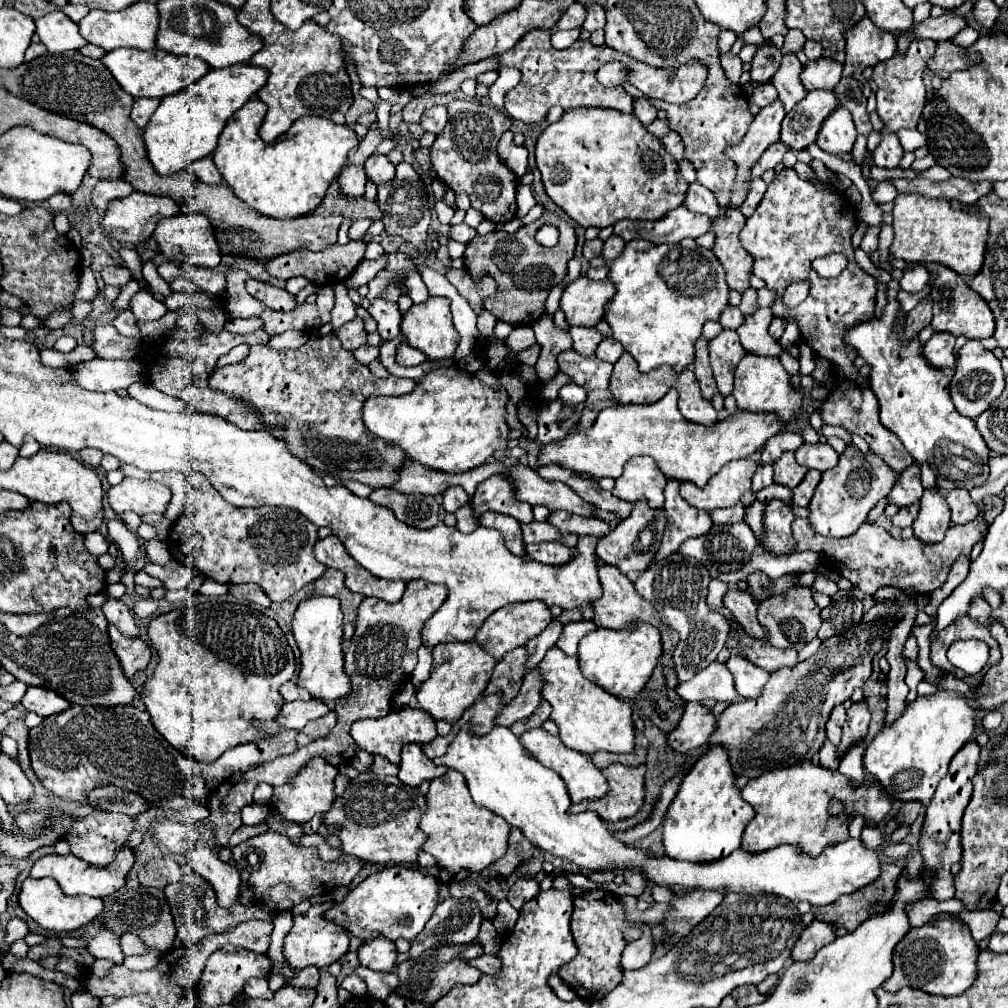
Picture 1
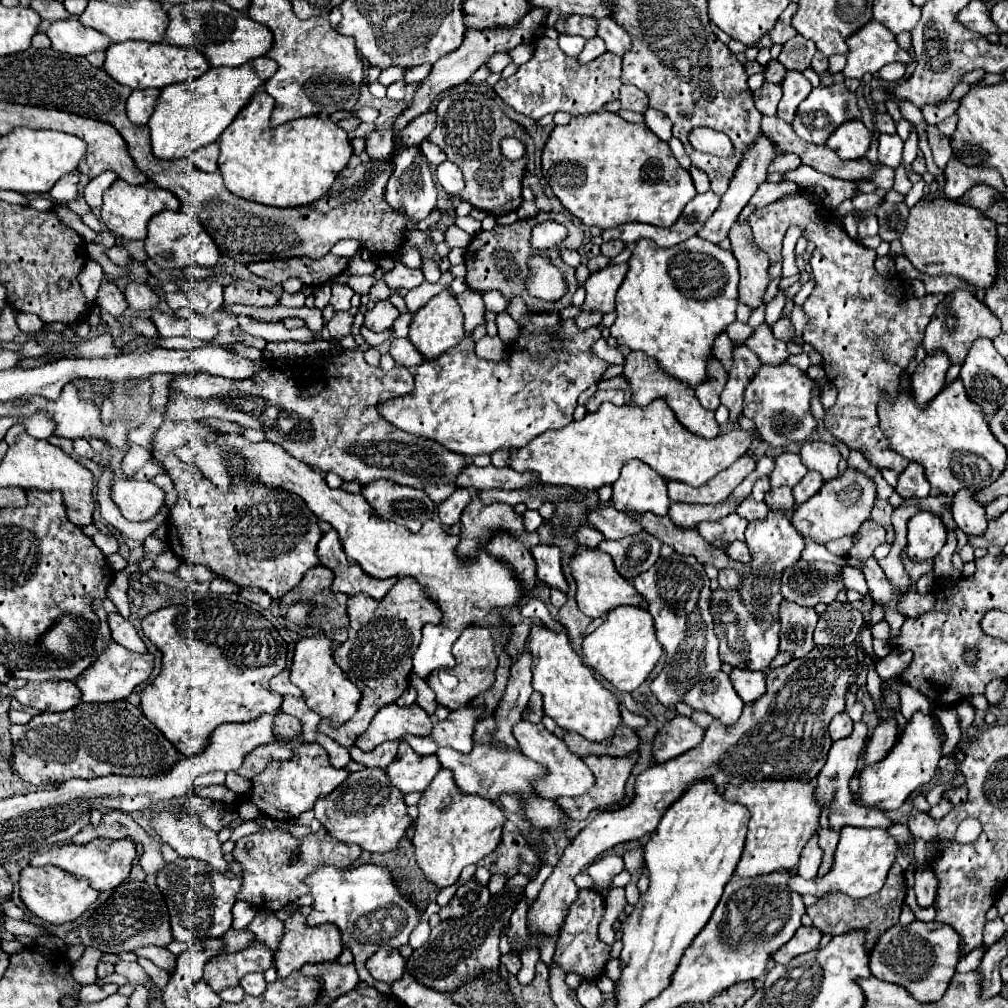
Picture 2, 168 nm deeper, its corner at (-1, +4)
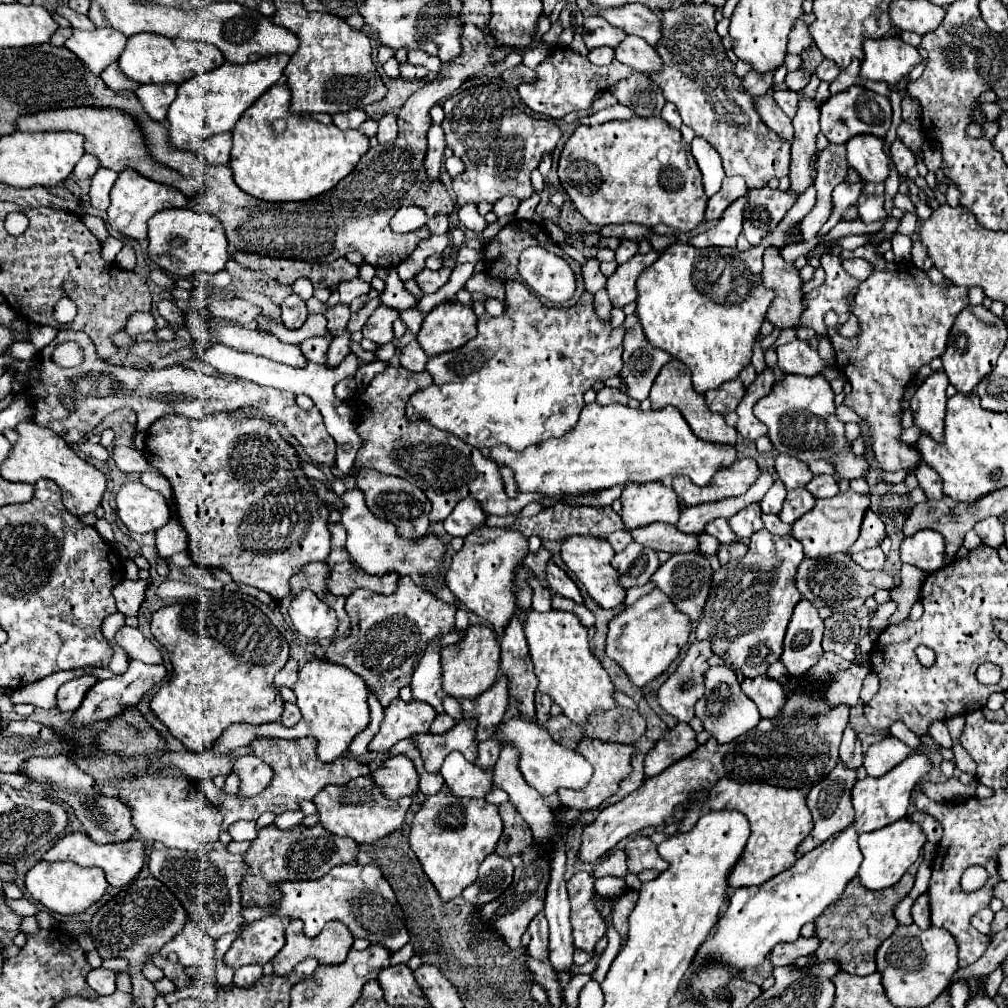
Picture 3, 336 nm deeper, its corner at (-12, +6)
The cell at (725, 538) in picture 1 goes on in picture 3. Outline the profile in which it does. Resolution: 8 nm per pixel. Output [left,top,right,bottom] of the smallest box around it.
[729,503,763,539]

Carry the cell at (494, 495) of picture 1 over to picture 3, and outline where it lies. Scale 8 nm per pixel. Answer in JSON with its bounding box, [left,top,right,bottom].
[445,525,527,635]

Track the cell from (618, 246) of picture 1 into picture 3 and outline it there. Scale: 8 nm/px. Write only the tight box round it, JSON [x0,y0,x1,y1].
[615,239,639,265]

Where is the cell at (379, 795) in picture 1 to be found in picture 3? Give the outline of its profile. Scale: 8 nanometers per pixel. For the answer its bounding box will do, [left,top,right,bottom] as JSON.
[313,777,411,843]

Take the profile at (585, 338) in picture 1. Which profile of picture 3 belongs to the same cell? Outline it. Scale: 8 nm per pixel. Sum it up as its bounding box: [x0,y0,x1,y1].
[595,289,611,321]

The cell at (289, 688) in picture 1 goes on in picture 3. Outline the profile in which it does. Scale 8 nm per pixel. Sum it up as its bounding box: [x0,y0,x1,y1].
[275,659,299,687]

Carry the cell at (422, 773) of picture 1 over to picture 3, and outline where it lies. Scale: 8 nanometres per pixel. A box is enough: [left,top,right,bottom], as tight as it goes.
[371,755,419,799]

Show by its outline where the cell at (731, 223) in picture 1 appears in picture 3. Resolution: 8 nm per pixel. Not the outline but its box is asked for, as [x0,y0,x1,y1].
[763,247,803,329]

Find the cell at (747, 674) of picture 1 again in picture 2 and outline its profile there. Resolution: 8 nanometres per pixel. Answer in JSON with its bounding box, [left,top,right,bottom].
[730,667,766,703]

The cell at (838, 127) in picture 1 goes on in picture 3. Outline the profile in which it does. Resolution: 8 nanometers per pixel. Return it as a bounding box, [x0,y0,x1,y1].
[846,137,889,183]

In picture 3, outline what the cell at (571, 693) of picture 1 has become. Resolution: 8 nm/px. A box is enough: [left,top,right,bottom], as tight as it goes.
[517,609,615,723]

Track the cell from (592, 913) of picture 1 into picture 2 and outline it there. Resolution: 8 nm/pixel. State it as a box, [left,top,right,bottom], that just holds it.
[554,889,610,981]

